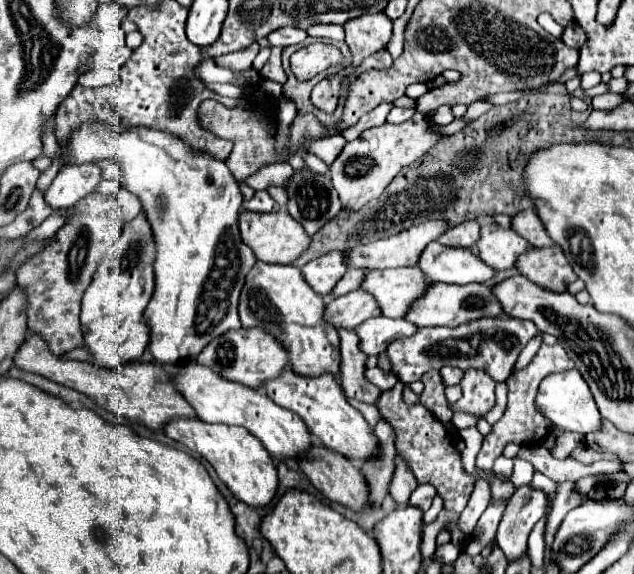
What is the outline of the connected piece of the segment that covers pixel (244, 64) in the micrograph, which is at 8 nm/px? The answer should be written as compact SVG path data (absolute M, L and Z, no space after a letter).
M254 42L252 46L248 46L248 48L242 50L242 52L234 52L234 54L220 56L220 58L216 60L216 64L222 66L222 68L230 68L230 70L234 70L234 72L240 72L240 70L246 70L246 68L252 66L258 50L260 50L260 46Z

